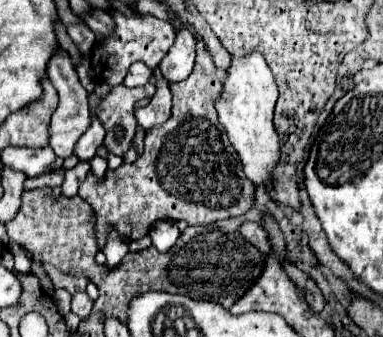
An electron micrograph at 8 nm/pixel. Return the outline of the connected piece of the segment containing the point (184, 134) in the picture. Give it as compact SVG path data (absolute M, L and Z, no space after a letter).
M197 36L197 60L187 80L171 84L173 110L171 118L157 128L147 130L145 150L133 164L107 170L105 180L97 184L89 174L79 188L79 196L87 200L95 214L95 236L99 248L105 244L105 232L113 226L127 240L143 238L157 220L187 220L191 226L211 224L215 220L241 216L255 202L255 188L241 168L241 160L229 144L227 132L217 122L215 98L223 84L211 54Z

